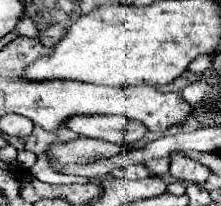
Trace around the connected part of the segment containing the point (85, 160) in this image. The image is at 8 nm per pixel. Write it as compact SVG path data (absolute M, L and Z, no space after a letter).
M78 138L68 144L56 144L48 150L48 156L62 164L90 164L102 158L112 158L124 152L124 146L110 144L96 138Z

